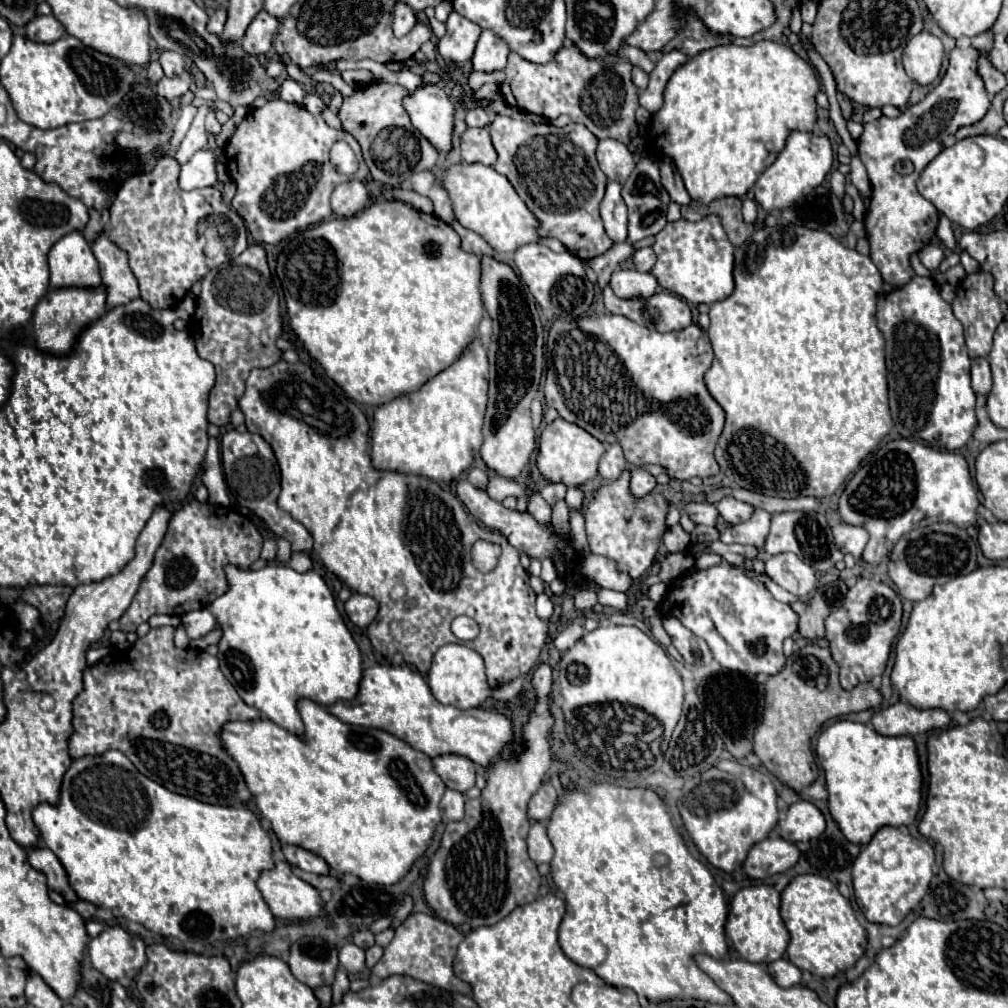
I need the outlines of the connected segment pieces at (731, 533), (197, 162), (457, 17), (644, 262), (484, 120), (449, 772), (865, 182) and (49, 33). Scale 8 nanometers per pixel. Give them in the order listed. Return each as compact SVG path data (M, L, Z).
M753 510L753 516L745 524L737 524L737 526L731 526L729 530L723 530L721 542L725 542L725 544L733 544L733 542L751 544L761 550L767 534L769 534L769 522L771 522L771 518L765 510Z
M219 148L195 152L189 162L181 164L179 186L183 190L195 190L195 188L215 186L219 182L217 180L217 172L215 172L215 156L217 154L221 154Z
M451 10L447 18L447 34L437 44L439 54L447 62L463 64L465 60L471 60L479 34L481 34L481 26L469 22L465 16Z
M653 248L635 250L633 262L635 262L635 268L637 268L639 272L651 272L651 268L653 268L653 264L655 264L655 252L653 252Z
M473 108L467 112L467 116L465 116L467 126L487 126L489 124L489 118L481 110L483 108Z
M441 754L433 758L433 770L441 776L447 788L457 792L469 790L475 786L475 764L459 754Z
M853 156L853 160L851 160L849 180L851 180L851 184L853 184L853 186L859 190L861 198L871 198L871 182L869 182L869 178L867 178L865 166L861 164L859 156Z
M51 14L51 16L37 16L27 24L27 38L33 38L37 42L55 42L65 34L63 24Z

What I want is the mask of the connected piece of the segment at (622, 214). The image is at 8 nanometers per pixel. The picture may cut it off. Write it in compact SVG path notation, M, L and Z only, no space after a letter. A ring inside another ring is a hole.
M617 182L607 184L607 192L601 202L601 218L605 232L613 242L627 240L627 206L621 198L621 186Z

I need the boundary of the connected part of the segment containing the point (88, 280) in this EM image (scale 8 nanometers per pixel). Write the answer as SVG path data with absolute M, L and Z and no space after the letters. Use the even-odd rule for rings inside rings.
M73 230L57 240L47 256L51 270L51 288L99 286L101 276L97 260L91 252L91 244L83 238L79 230Z

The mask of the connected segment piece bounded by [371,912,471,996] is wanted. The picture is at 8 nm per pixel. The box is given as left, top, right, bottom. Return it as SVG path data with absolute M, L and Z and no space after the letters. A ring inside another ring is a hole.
M413 912L407 916L407 920L403 924L397 926L395 938L385 948L383 958L371 968L371 974L377 978L387 978L393 974L407 974L425 984L469 996L471 986L453 974L455 948L459 946L461 938L463 938L463 932L459 928L455 928L453 924L449 924L437 916L431 916L431 914Z

